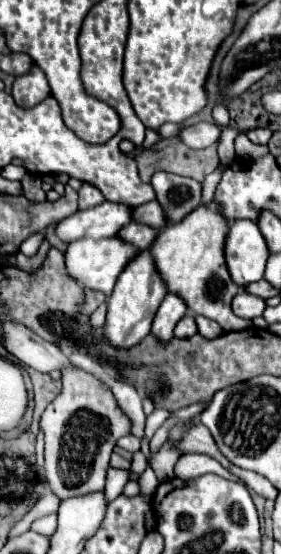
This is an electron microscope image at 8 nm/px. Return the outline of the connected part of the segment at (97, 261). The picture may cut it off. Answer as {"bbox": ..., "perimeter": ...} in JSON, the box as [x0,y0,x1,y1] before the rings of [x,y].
{"bbox":[66,236,138,296],"perimeter":[[[112,236],[112,238],[100,238],[100,240],[94,240],[94,238],[82,238],[82,240],[74,240],[72,244],[68,244],[68,250],[66,250],[66,268],[70,272],[70,276],[78,282],[82,282],[86,288],[92,288],[92,290],[102,290],[106,296],[110,296],[120,272],[126,268],[126,264],[130,260],[134,260],[138,254],[138,250],[120,240],[118,236]]]}

